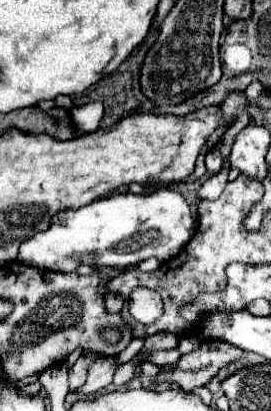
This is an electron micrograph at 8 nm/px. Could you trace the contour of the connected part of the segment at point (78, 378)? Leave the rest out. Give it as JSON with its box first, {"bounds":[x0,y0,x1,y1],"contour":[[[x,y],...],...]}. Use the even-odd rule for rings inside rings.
{"bounds":[69,353,103,391],"contour":[[[95,353],[95,355],[83,355],[83,357],[79,357],[79,359],[69,367],[69,389],[71,389],[71,391],[77,389],[77,387],[81,387],[81,385],[85,383],[89,365],[91,365],[93,361],[99,361],[99,359],[103,359],[101,353]]]}

